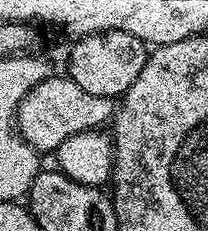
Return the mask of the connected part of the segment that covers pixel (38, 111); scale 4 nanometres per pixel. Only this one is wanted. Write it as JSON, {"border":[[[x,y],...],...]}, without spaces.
{"border":[[[50,77],[35,85],[27,97],[21,102],[21,108],[17,110],[16,130],[20,131],[26,143],[30,143],[34,151],[38,153],[56,152],[64,139],[70,139],[73,135],[80,135],[82,131],[92,131],[94,129],[104,128],[104,123],[108,124],[115,115],[115,103],[112,98],[107,96],[92,96],[87,93],[87,89],[79,89],[75,81],[68,77]]]}

